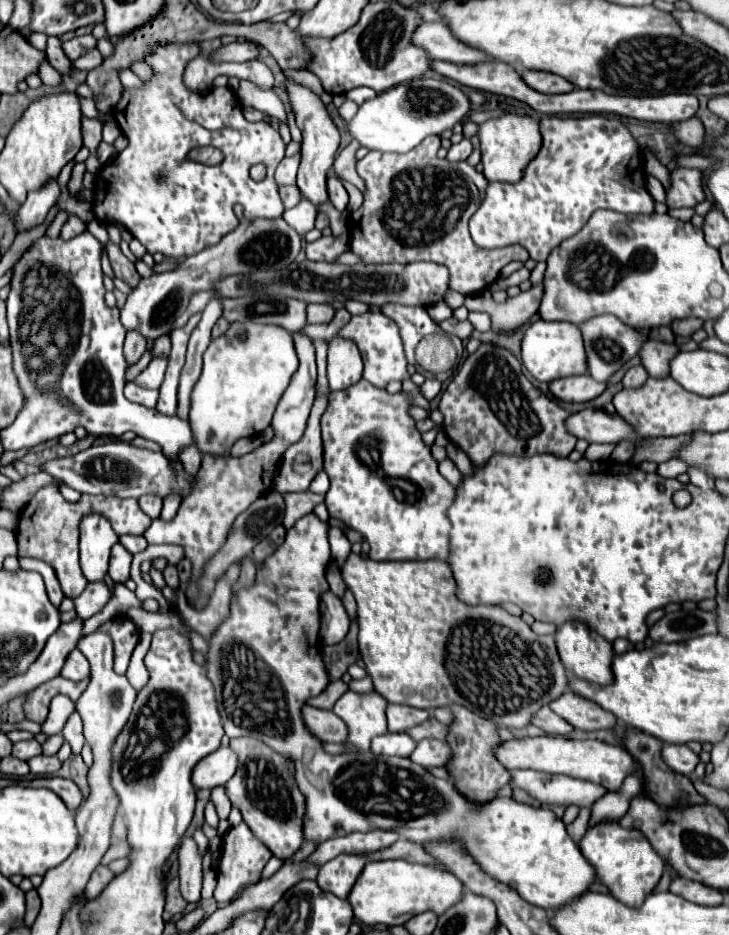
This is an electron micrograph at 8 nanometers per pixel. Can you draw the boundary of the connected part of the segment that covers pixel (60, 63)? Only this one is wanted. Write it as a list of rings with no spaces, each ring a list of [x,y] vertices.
[[[49,36],[49,38],[47,38],[45,54],[47,54],[47,60],[51,62],[51,66],[53,66],[55,70],[59,70],[59,72],[69,72],[71,62],[69,62],[67,56],[63,54],[61,40],[59,40],[59,38],[55,38],[55,36]]]

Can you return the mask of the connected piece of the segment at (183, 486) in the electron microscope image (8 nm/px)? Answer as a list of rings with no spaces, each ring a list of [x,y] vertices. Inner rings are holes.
[[[107,442],[69,458],[55,458],[45,462],[45,470],[61,484],[89,496],[139,498],[143,494],[157,494],[165,498],[171,492],[181,492],[185,496],[193,482],[193,478],[183,472],[181,464],[173,466],[161,452],[133,448],[129,442]]]

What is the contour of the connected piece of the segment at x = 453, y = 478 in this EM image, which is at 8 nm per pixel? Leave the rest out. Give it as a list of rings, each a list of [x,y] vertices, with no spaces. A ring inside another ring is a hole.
[[[445,458],[445,460],[439,462],[439,472],[441,472],[441,476],[445,476],[453,486],[457,486],[459,480],[461,480],[461,472],[457,470],[457,466],[455,466],[449,458]]]

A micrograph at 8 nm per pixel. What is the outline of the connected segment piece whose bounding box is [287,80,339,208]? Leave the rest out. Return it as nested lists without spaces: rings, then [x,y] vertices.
[[[287,80],[287,92],[289,92],[289,100],[291,100],[291,108],[295,110],[295,120],[297,126],[303,134],[303,146],[301,146],[301,166],[299,166],[299,174],[297,174],[297,186],[303,194],[303,198],[307,198],[315,208],[319,208],[319,204],[329,202],[329,194],[325,188],[325,178],[327,178],[327,170],[331,168],[337,148],[339,148],[339,132],[335,128],[335,124],[331,122],[323,102],[319,96],[315,96],[309,88],[303,88],[295,82]]]

